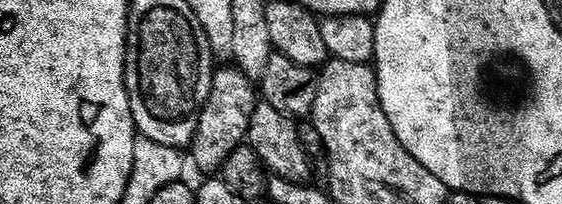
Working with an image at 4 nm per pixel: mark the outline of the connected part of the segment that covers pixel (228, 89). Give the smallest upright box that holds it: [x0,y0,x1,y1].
[187,67,259,174]

